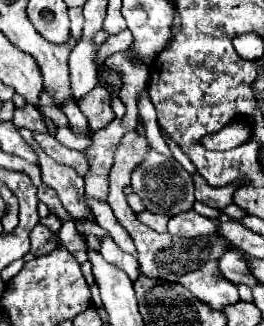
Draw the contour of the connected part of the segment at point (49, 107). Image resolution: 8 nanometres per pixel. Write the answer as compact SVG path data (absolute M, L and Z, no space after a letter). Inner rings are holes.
M44 90L40 96L40 110L44 112L44 116L48 116L58 128L70 128L68 120L64 120L64 114L60 114L56 100L52 100L52 96L48 96L48 92Z

